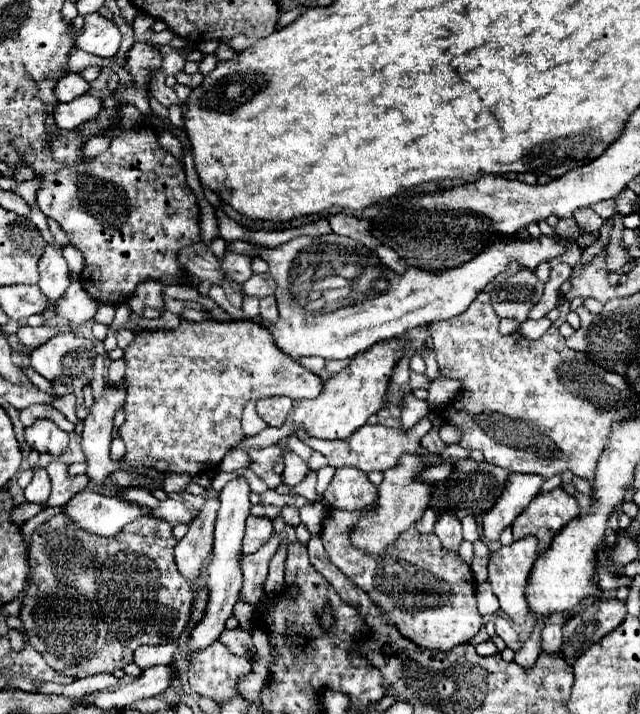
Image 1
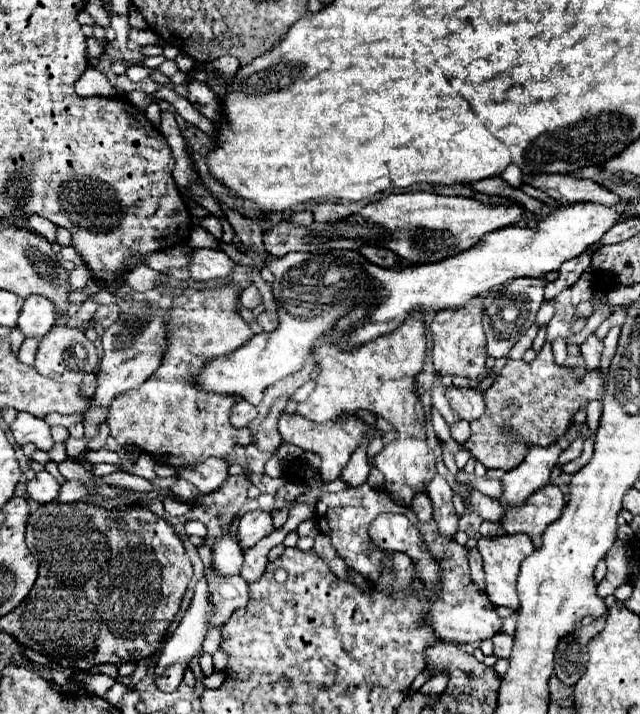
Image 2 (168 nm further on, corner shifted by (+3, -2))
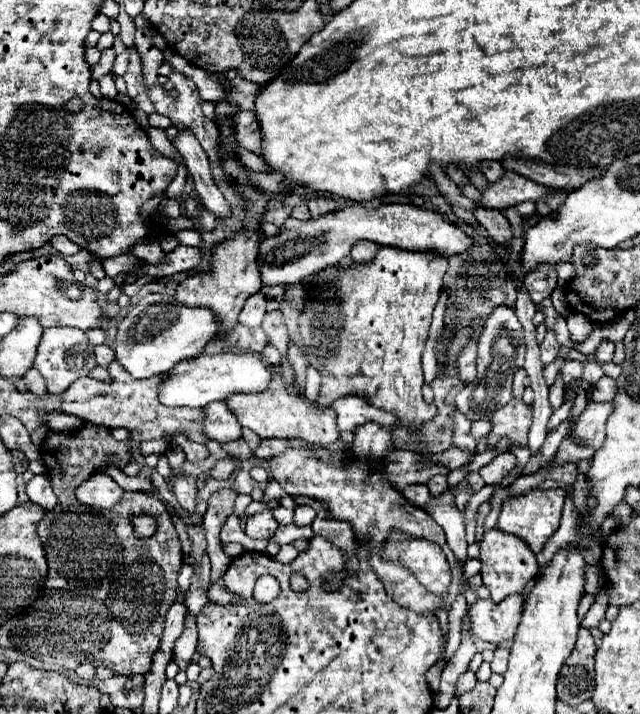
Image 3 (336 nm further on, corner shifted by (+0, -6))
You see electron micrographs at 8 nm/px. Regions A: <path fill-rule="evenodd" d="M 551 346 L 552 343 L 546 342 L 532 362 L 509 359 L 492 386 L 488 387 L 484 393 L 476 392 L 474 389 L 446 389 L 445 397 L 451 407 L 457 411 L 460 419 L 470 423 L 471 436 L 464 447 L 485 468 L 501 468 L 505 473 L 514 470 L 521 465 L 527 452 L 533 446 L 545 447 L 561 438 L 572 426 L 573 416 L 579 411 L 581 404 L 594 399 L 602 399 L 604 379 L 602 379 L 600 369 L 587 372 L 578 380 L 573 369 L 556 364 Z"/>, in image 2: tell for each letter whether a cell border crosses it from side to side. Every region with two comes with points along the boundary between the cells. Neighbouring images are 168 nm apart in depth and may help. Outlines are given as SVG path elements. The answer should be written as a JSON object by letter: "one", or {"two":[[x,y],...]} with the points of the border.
{"A":{"two":[[484,393],[484,411],[479,417],[469,422]]}}

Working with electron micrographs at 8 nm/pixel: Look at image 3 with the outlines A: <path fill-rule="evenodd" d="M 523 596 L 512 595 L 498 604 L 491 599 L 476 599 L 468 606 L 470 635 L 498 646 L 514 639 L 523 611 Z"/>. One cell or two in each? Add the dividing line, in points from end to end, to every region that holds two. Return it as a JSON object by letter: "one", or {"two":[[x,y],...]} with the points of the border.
{"A":"one"}

